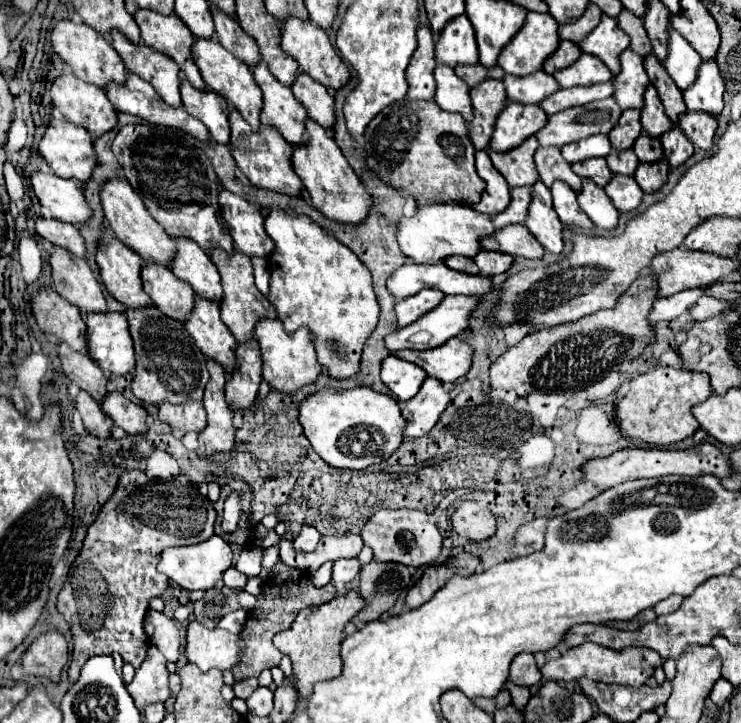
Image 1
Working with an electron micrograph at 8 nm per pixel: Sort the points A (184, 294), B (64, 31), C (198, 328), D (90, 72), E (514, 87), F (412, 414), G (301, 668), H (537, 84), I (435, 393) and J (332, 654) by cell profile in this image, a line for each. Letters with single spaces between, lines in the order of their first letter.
A
B D
C
E H
F I
G J

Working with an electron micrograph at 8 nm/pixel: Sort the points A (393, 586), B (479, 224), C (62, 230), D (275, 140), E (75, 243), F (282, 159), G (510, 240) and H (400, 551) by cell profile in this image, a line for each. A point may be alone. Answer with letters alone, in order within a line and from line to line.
A
B
C E
D F
G
H

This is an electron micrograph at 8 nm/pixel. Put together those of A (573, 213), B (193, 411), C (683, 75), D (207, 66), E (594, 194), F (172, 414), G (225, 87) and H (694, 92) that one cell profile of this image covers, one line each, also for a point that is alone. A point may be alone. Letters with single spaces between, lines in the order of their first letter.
A
B F
C
D G
E
H

